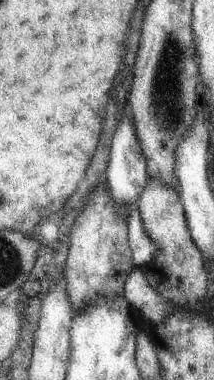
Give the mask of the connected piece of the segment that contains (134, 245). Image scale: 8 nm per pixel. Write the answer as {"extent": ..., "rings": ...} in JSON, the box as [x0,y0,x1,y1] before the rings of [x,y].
{"extent":[126,209,158,268],"rings":[[[131,209],[126,218],[130,257],[135,267],[144,268],[150,258],[158,251],[155,243],[143,230],[138,209]]]}

